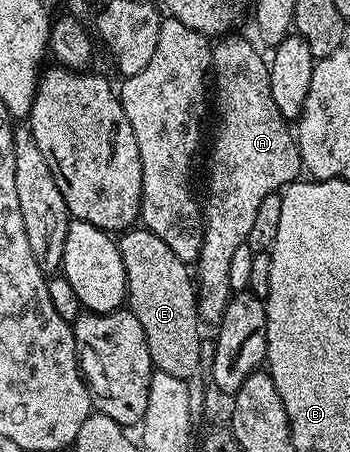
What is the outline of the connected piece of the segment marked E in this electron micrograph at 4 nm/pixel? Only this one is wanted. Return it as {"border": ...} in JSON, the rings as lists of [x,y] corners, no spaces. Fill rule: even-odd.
{"border":[[[143,227],[119,234],[118,248],[120,263],[126,267],[126,305],[138,323],[142,323],[153,366],[166,375],[192,379],[200,369],[202,322],[196,312],[196,285],[189,266],[158,235]]]}

